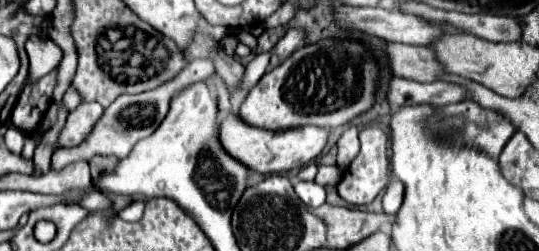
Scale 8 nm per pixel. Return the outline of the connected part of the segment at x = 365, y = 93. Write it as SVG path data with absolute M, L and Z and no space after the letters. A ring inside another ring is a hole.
M323 38L319 42L297 48L287 60L283 60L281 66L267 72L257 82L257 86L249 90L245 102L239 108L239 116L251 126L269 128L269 130L287 130L287 128L297 128L297 126L305 126L305 124L337 128L373 108L375 96L379 90L381 70L383 70L381 62L375 56L375 52L369 46L365 46L361 40Z

